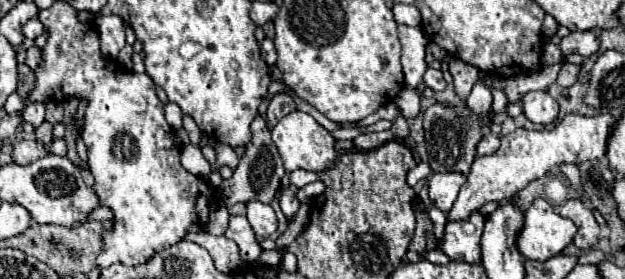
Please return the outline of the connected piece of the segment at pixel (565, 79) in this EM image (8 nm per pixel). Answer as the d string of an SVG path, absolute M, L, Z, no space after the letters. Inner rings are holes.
M566 62L566 64L562 66L556 82L558 82L562 88L570 88L570 86L574 86L574 82L578 80L578 72L580 72L580 66L574 66L574 64Z

